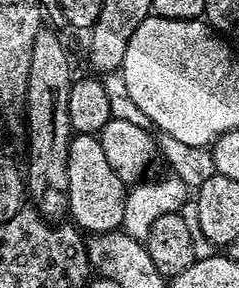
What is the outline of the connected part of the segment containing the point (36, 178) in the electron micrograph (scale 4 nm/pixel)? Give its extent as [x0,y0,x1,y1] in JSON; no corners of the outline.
[25,28,73,224]

